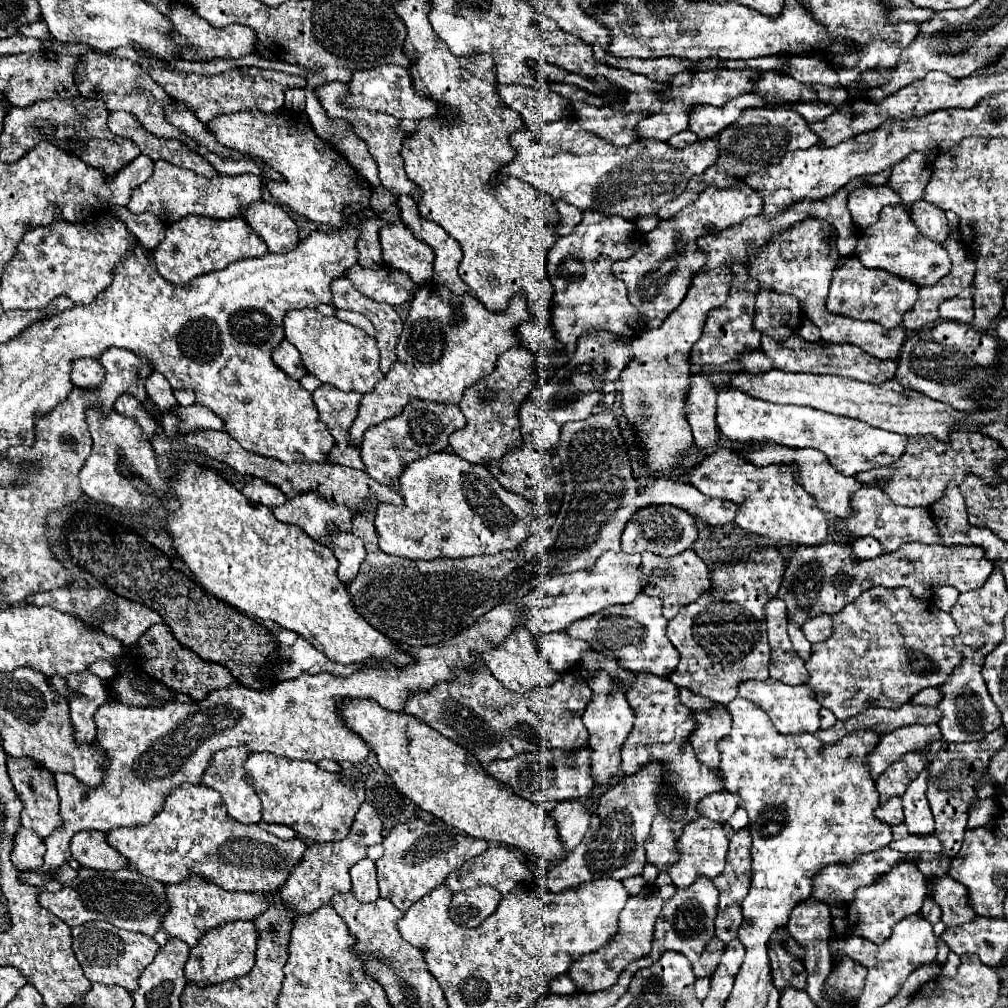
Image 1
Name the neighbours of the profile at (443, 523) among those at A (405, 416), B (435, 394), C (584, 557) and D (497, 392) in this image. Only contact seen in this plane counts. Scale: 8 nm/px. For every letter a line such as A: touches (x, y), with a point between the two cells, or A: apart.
A: touches (415, 460)
B: apart
C: touches (436, 557)
D: touches (467, 460)

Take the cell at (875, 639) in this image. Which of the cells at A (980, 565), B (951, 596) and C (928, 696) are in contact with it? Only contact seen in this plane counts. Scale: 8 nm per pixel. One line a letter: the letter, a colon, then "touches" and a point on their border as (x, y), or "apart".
A: touches (883, 587)
B: touches (939, 607)
C: touches (920, 691)

